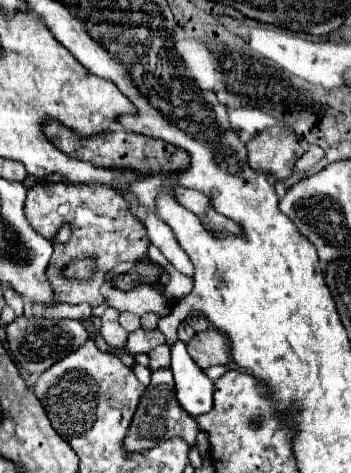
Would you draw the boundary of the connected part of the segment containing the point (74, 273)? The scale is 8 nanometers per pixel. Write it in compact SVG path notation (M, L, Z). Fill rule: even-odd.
M93 256L71 260L67 264L67 268L65 268L65 276L69 276L71 280L91 280L93 274L95 274L95 260L93 260Z

